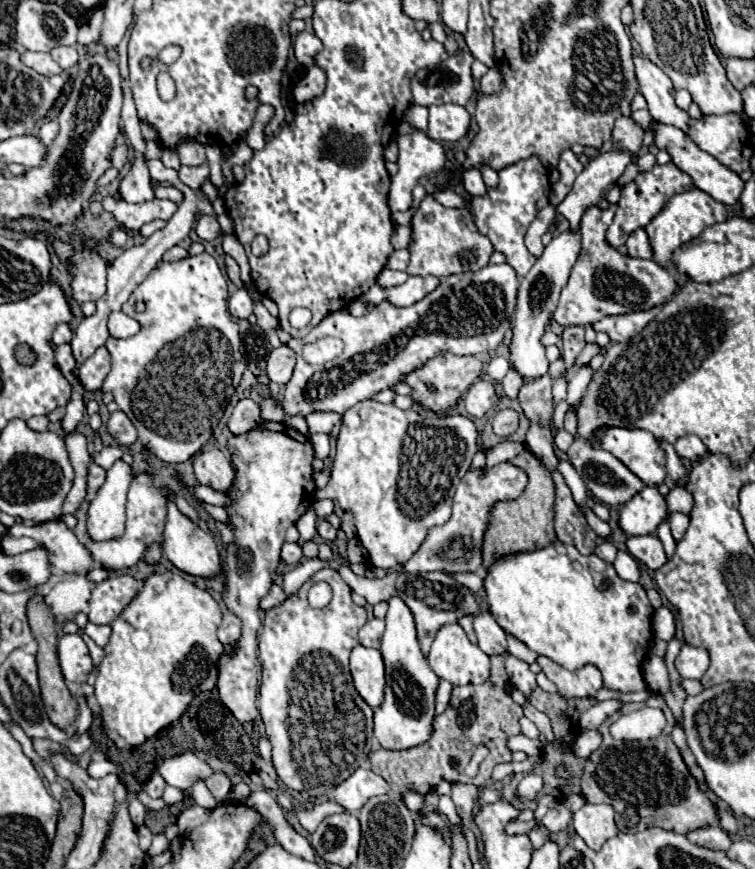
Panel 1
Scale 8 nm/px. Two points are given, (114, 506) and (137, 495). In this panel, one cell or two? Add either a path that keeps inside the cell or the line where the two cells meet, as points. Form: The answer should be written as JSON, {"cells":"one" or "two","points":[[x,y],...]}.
{"cells":"two","points":[[97,542],[113,541],[114,539],[122,538],[122,535],[124,535],[127,492],[132,484],[134,475]]}

